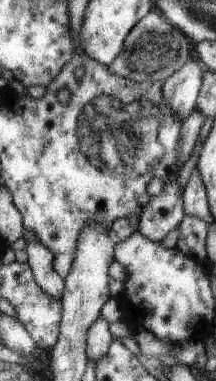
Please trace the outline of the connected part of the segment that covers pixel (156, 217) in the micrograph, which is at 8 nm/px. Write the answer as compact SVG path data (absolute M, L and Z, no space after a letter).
M178 176L166 182L161 194L153 196L149 204L141 209L139 230L142 236L161 243L173 228L180 227L187 218L184 211L184 190L177 185Z

